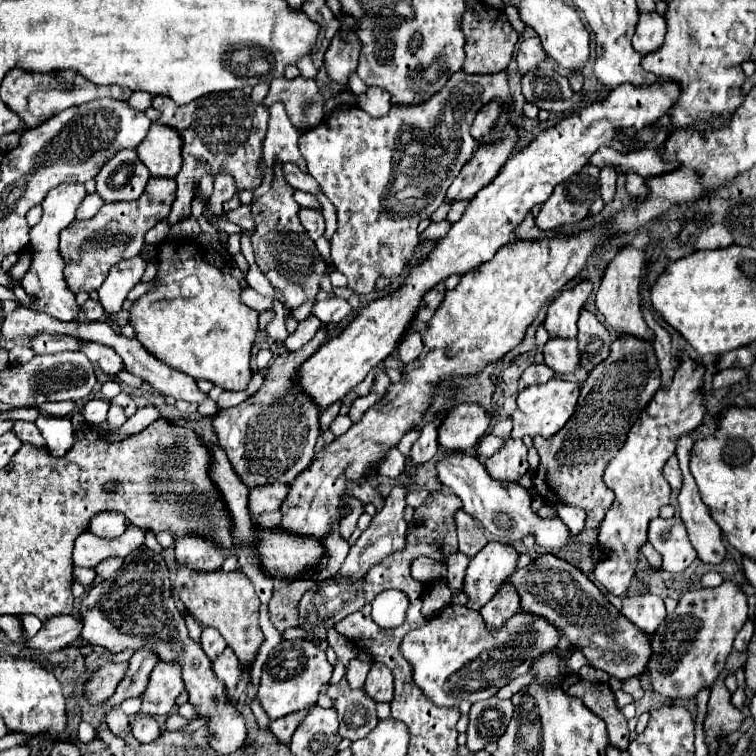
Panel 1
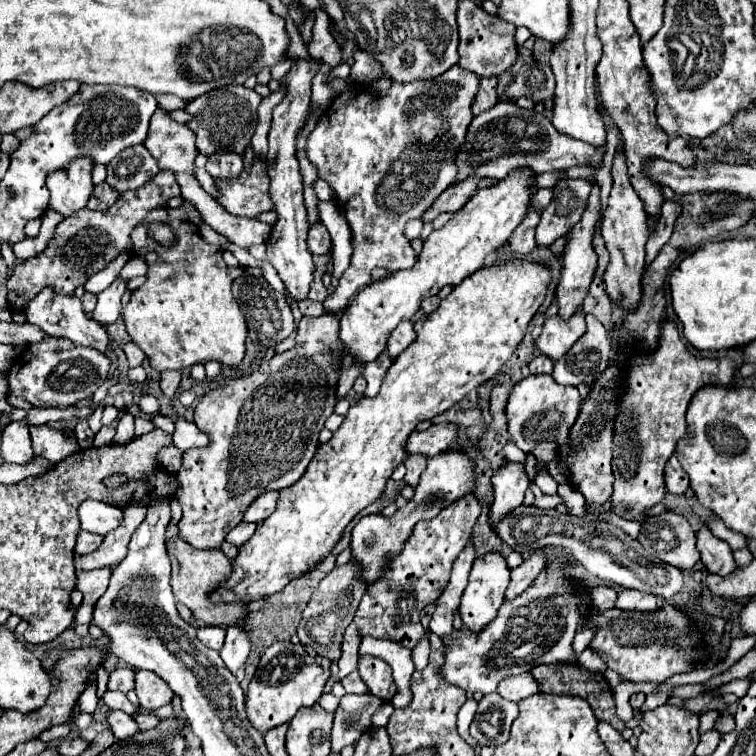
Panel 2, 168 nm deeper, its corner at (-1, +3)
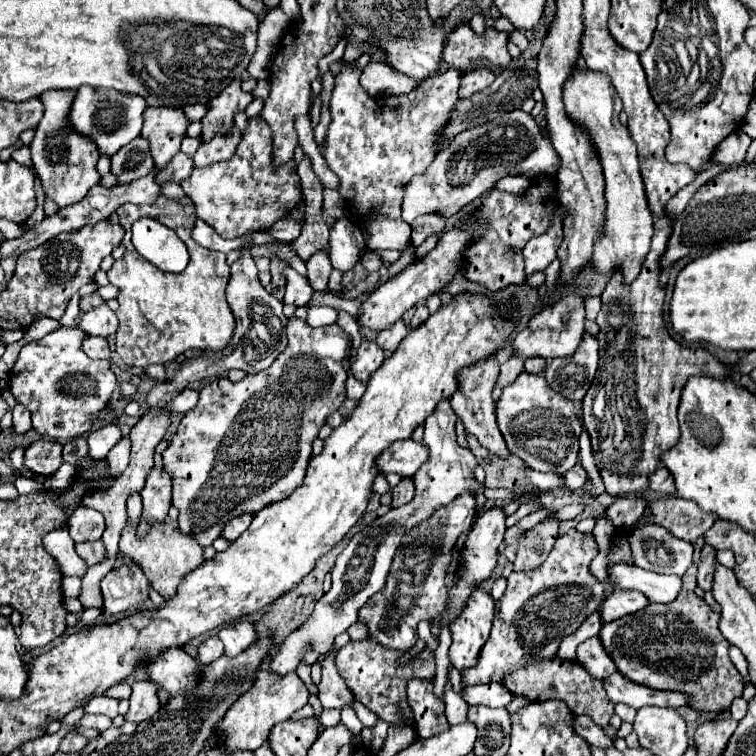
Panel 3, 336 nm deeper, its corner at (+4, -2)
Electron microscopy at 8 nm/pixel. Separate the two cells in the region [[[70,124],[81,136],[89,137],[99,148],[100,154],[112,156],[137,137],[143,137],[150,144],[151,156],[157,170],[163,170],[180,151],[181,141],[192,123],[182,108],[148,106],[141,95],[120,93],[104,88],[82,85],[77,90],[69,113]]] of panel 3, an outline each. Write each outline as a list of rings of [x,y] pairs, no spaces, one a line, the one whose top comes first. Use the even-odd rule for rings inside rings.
[[[82,85],[70,106],[69,121],[81,136],[89,137],[97,145],[100,154],[112,156],[121,147],[140,137],[147,106],[141,95]]]
[[[167,106],[145,108],[140,137],[149,142],[157,170],[163,170],[180,151],[181,141],[191,123],[182,108]]]

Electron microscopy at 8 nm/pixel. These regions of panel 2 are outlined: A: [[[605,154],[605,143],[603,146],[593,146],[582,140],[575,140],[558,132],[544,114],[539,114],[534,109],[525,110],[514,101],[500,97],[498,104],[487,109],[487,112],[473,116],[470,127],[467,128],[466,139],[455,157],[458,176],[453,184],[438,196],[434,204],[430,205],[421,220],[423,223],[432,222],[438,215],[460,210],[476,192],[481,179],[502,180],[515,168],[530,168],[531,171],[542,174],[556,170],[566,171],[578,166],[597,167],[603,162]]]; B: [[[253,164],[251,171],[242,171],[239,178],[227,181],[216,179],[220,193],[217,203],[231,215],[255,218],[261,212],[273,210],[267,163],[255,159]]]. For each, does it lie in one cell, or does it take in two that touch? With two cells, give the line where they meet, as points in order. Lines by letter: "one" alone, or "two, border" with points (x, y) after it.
A: two, border (480, 179), (471, 174), (467, 178), (454, 182)
B: one

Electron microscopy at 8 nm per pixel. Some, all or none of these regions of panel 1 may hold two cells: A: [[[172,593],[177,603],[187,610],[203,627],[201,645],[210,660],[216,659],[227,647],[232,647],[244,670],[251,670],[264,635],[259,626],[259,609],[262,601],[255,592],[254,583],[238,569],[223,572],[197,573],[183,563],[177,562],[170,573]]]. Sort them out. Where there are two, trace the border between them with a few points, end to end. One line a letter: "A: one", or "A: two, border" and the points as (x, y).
A: two, border (203, 628), (207, 626), (213, 627), (228, 646)

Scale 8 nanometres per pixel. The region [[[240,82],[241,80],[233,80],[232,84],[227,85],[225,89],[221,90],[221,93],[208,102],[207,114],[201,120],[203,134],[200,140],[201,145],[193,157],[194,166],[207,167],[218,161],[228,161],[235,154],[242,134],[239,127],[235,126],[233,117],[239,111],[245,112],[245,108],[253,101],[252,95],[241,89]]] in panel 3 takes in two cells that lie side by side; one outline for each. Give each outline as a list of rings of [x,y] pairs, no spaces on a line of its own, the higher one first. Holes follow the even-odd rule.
[[[233,80],[216,97],[208,102],[208,111],[201,120],[203,134],[201,142],[212,140],[215,133],[228,133],[235,126],[233,117],[237,112],[244,111],[253,101],[252,95],[240,87],[241,80]]]
[[[232,127],[228,133],[215,133],[212,140],[201,142],[193,157],[194,166],[207,167],[218,161],[228,161],[235,154],[242,134],[239,127]]]

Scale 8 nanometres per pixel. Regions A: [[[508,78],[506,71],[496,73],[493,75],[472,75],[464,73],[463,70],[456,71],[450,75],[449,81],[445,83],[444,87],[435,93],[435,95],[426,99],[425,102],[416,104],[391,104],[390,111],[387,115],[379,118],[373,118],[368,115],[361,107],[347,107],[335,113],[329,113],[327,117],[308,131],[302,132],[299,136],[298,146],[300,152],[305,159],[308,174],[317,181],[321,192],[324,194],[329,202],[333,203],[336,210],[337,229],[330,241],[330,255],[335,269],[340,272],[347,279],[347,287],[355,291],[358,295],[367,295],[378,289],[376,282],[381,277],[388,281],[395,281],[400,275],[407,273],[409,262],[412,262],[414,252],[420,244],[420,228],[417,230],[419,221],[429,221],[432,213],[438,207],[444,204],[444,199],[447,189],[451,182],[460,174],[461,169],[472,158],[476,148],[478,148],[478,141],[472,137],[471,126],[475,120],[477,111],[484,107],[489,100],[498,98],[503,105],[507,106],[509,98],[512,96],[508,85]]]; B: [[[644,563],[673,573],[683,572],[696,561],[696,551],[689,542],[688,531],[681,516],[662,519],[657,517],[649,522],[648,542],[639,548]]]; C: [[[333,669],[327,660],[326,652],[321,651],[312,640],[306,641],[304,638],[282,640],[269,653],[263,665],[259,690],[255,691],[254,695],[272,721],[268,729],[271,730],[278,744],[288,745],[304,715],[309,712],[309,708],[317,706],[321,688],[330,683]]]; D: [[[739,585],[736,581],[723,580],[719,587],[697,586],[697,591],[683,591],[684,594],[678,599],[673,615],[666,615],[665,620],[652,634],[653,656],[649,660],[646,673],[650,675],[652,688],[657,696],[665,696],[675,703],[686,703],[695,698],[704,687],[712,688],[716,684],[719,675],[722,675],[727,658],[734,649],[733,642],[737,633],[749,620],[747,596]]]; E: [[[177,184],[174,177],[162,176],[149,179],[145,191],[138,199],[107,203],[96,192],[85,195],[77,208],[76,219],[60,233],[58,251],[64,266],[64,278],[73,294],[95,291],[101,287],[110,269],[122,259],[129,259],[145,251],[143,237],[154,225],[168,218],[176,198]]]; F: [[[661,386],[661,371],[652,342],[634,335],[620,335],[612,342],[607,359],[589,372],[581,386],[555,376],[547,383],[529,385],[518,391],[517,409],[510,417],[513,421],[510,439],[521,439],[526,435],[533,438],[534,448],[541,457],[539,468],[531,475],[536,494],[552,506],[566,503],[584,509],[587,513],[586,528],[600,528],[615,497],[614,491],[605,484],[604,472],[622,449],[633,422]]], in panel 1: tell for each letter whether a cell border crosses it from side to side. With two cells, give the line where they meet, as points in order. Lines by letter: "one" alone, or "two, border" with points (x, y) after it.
A: one
B: two, border (648, 541), (660, 556), (661, 568)
C: two, border (308, 708), (293, 711), (272, 722)
D: one
E: two, border (105, 201), (98, 211), (89, 218), (76, 218)
F: two, border (580, 386), (574, 411), (557, 432), (551, 436), (536, 435), (533, 438)

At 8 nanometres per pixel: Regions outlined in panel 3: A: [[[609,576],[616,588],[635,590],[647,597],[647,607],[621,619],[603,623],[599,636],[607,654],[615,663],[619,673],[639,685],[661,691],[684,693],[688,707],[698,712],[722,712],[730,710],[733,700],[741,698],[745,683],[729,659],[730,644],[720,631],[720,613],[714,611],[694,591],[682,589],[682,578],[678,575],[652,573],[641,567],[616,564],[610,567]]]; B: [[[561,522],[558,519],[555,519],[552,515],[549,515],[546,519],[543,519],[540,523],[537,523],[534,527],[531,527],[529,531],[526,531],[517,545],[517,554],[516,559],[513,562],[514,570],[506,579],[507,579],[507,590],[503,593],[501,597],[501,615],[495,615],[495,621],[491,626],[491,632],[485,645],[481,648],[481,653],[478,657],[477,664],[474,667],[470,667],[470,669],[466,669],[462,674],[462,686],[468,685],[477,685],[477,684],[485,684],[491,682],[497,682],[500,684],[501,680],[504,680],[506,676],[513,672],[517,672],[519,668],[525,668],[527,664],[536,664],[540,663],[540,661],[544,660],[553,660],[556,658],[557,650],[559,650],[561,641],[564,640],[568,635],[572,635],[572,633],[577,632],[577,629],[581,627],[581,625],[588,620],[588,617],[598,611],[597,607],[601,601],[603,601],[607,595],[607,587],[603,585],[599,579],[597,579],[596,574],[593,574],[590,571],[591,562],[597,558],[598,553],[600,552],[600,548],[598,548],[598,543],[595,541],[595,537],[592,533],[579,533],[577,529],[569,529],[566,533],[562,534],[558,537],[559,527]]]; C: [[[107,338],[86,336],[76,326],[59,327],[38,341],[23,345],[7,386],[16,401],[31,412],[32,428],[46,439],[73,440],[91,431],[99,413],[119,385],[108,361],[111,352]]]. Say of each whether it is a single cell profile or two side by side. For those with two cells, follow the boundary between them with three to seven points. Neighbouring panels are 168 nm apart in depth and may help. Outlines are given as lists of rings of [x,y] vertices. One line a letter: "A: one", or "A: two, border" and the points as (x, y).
A: two, border (682, 589), (669, 602), (649, 602)
B: two, border (558, 537), (545, 558), (534, 568), (514, 570)
C: two, border (85, 335), (81, 342), (81, 348), (92, 358), (107, 360)

